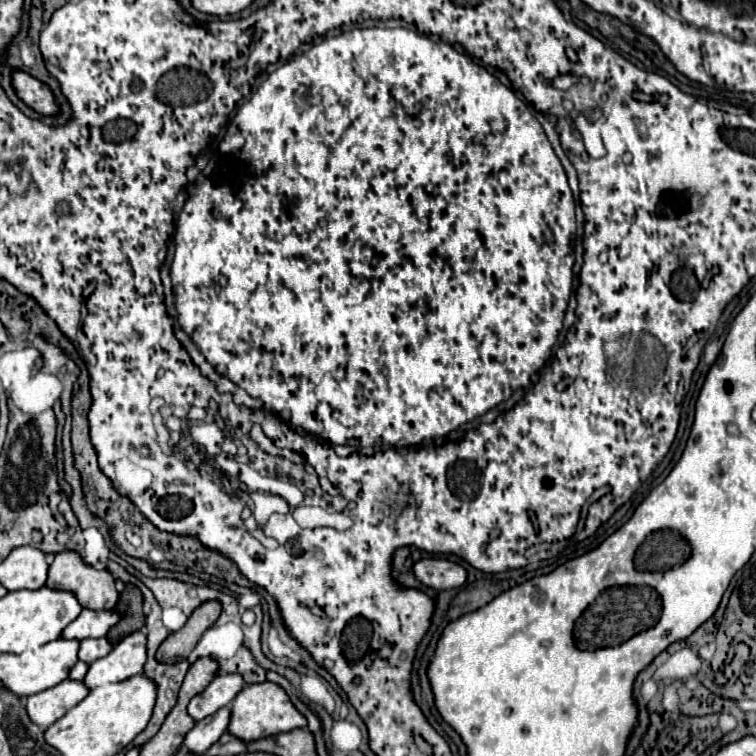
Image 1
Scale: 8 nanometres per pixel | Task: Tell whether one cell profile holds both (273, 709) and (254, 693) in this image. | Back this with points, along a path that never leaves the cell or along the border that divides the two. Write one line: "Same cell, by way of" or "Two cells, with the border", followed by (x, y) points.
Same cell, by way of (264, 703)

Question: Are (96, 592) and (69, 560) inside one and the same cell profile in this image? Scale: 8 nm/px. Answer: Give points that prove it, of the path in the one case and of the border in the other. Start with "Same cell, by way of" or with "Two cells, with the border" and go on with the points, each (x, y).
Same cell, by way of (87, 575)

